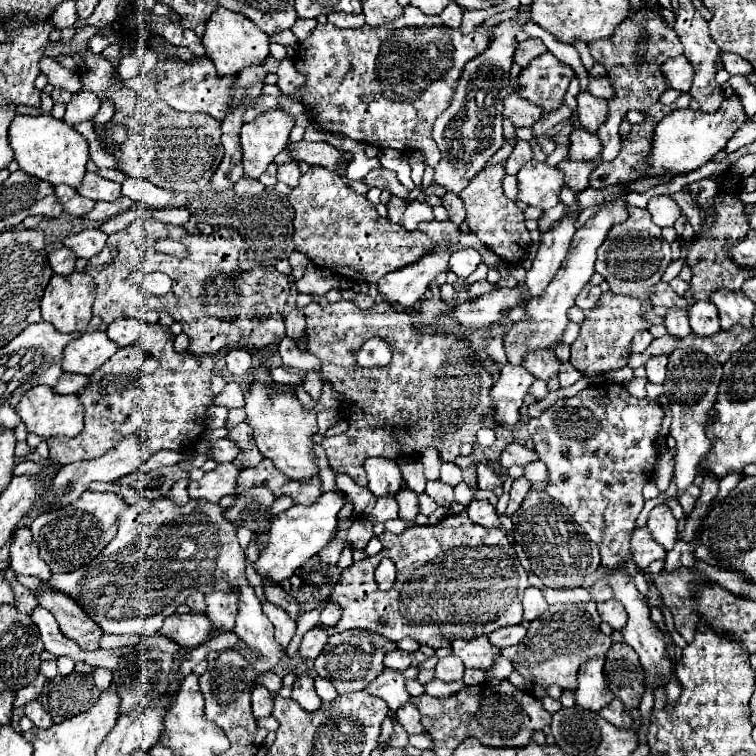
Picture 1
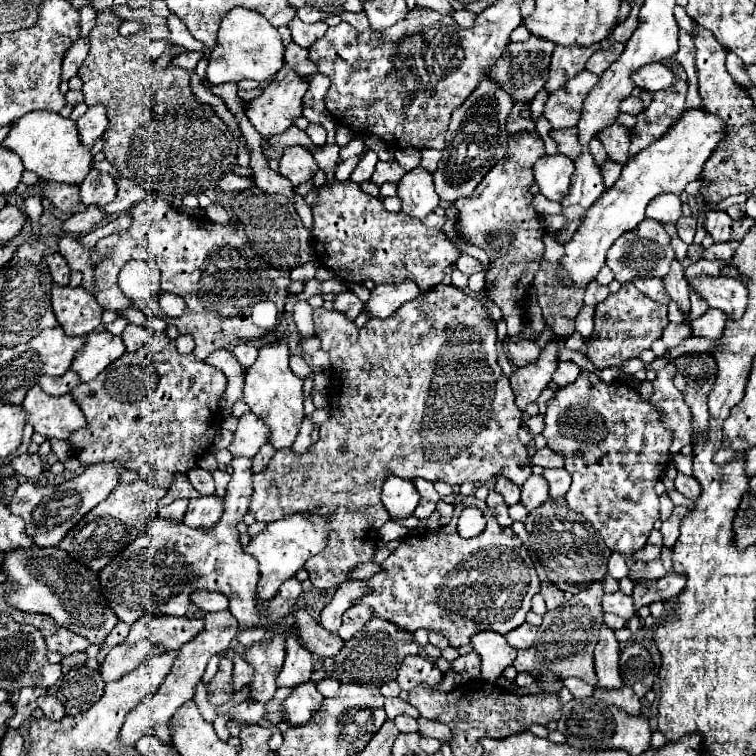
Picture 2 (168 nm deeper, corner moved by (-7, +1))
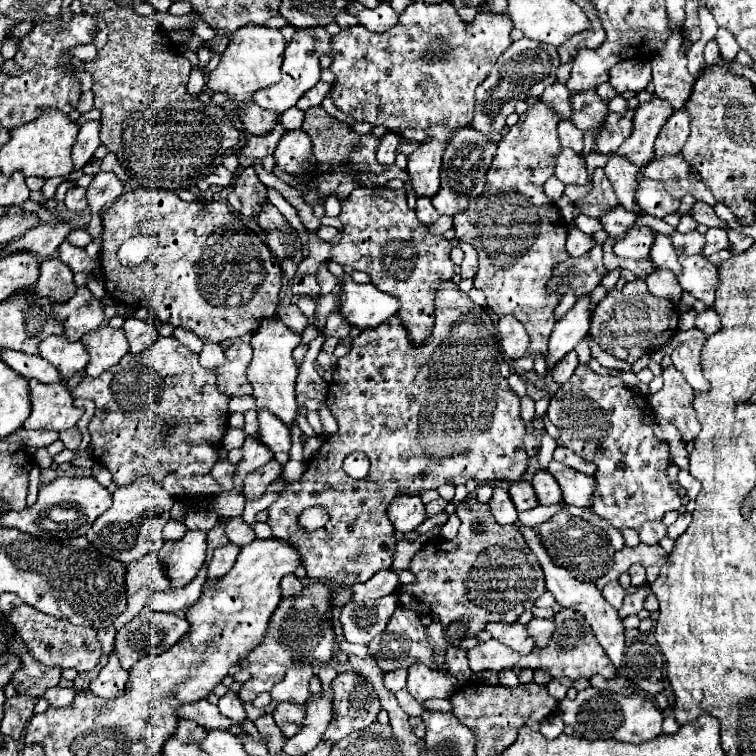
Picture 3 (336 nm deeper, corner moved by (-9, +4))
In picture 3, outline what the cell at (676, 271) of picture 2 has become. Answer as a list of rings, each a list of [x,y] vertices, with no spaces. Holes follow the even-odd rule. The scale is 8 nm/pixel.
[[[658,234],[654,244],[652,244],[652,252],[650,252],[650,260],[664,270],[670,270],[674,276],[680,276],[680,262],[678,262],[678,254],[672,246],[672,240],[664,234]]]

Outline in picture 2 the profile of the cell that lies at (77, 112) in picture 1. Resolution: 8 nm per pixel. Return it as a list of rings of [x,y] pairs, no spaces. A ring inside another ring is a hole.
[[[96,105],[96,107],[90,107],[78,121],[78,133],[80,133],[80,141],[82,145],[86,147],[92,147],[100,137],[102,133],[106,131],[108,127],[108,119],[106,119],[106,111],[102,105]]]

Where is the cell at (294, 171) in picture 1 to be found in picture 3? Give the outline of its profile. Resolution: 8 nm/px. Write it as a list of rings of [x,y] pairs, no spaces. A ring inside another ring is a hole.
[[[304,130],[286,132],[274,150],[274,158],[280,170],[294,174],[294,176],[312,172],[316,168],[316,158],[312,154],[312,142]]]

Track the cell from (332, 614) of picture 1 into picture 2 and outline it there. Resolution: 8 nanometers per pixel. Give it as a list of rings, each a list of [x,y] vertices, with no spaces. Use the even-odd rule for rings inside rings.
[[[354,605],[350,607],[350,611],[346,611],[342,615],[342,625],[338,629],[338,635],[346,641],[346,639],[352,639],[374,615],[374,611],[370,611],[370,607],[366,605]]]

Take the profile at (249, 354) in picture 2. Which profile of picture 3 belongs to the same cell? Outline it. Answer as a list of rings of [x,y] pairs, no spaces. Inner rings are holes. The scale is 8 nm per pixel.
[[[236,340],[226,348],[226,362],[214,368],[218,378],[218,392],[229,397],[252,394],[252,386],[246,380],[246,368],[252,360],[252,346],[248,342]]]

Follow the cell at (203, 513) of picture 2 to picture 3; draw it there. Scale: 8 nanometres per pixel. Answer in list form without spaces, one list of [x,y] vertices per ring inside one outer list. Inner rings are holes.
[[[186,530],[180,540],[166,540],[158,556],[168,566],[168,578],[172,580],[172,588],[186,586],[202,568],[206,558],[206,530]]]

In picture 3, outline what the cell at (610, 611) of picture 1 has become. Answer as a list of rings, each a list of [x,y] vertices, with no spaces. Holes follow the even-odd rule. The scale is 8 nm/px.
[[[616,580],[616,582],[608,582],[604,588],[602,588],[602,596],[604,596],[604,600],[610,604],[610,606],[614,606],[616,610],[620,610],[620,606],[622,606],[622,600],[624,600],[624,596],[626,596],[626,590],[620,586],[620,582]]]

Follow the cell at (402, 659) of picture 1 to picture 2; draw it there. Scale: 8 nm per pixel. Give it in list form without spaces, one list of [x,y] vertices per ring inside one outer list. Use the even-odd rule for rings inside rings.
[[[408,655],[398,671],[398,685],[404,691],[412,691],[416,685],[428,685],[428,689],[438,689],[444,673],[428,659],[420,655]]]

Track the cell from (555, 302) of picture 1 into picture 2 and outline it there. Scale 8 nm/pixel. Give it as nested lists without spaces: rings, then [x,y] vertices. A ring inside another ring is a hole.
[[[692,109],[686,111],[666,135],[662,135],[658,141],[654,141],[638,155],[634,155],[630,163],[624,165],[620,179],[614,183],[614,187],[608,189],[602,195],[602,199],[598,199],[598,203],[590,207],[590,211],[586,211],[584,223],[576,231],[574,239],[564,245],[566,255],[560,261],[560,265],[570,273],[574,287],[582,289],[596,279],[596,273],[606,263],[606,251],[610,249],[610,245],[626,231],[632,231],[644,219],[644,209],[656,195],[660,193],[680,195],[690,181],[696,181],[702,173],[706,159],[712,155],[712,151],[722,139],[724,139],[722,119],[702,109]]]

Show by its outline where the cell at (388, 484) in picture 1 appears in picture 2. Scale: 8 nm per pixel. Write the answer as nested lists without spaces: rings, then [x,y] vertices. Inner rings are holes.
[[[390,475],[382,485],[382,501],[392,519],[406,519],[414,513],[420,493],[416,491],[414,483]]]

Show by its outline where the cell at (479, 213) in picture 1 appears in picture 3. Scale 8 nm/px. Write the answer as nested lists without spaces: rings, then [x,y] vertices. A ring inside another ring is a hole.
[[[542,102],[530,106],[524,114],[520,114],[520,120],[510,126],[508,134],[498,144],[496,158],[492,160],[492,166],[486,174],[484,200],[470,202],[464,212],[458,212],[454,216],[456,238],[470,244],[480,256],[480,270],[474,276],[474,286],[486,294],[486,304],[494,314],[512,314],[526,326],[526,332],[530,336],[528,354],[546,354],[548,350],[548,338],[554,328],[554,308],[560,302],[560,296],[548,294],[546,284],[552,276],[552,268],[568,258],[568,252],[564,248],[566,222],[562,222],[560,210],[542,192],[542,184],[552,176],[552,156],[556,156],[560,148],[556,132],[558,122],[560,118]]]

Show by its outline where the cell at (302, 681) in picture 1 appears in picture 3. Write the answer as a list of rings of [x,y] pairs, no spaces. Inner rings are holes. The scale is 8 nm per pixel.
[[[280,702],[274,710],[274,720],[280,726],[280,730],[286,734],[286,738],[294,736],[294,732],[300,732],[304,716],[306,716],[306,702],[304,704],[292,704],[292,702]]]

